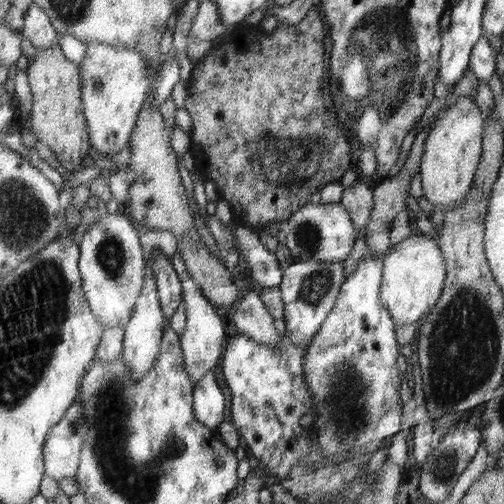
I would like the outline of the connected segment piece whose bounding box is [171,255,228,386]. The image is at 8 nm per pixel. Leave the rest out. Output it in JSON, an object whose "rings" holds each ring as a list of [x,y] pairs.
{"rings":[[[173,255],[171,259],[179,266],[178,273],[184,288],[184,303],[188,314],[185,332],[180,335],[183,359],[185,359],[185,367],[187,367],[187,373],[189,373],[191,381],[197,386],[201,379],[217,366],[221,356],[224,356],[223,350],[226,349],[228,344],[227,332],[225,332],[227,320],[217,312],[217,307],[212,302],[209,302],[197,280],[189,274],[185,267],[179,265],[178,256]]]}

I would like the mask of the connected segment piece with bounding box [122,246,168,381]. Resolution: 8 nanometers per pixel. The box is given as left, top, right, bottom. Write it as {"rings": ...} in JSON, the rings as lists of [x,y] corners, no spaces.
{"rings":[[[158,246],[146,250],[148,262],[146,262],[146,286],[142,290],[140,299],[137,300],[136,306],[132,314],[132,319],[126,324],[124,331],[124,347],[122,354],[125,355],[125,362],[131,367],[131,375],[133,379],[141,381],[155,365],[162,349],[162,342],[164,339],[164,330],[168,323],[164,315],[160,296],[157,290],[157,279],[155,278],[152,264],[154,263],[154,256],[157,253],[163,253]]]}

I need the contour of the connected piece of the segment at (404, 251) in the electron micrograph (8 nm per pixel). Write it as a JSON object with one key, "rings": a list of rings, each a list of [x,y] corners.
{"rings":[[[412,233],[405,242],[397,244],[395,250],[384,257],[384,275],[380,299],[387,307],[397,327],[421,322],[421,318],[425,318],[425,316],[435,308],[435,305],[439,302],[442,292],[444,291],[444,282],[447,278],[447,265],[445,261],[440,244],[437,243],[431,235],[424,233]]]}

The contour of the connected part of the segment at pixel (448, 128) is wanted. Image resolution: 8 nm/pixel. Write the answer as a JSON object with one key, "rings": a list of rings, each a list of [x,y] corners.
{"rings":[[[462,96],[456,104],[449,107],[445,116],[437,121],[426,142],[419,172],[423,194],[431,205],[440,204],[451,209],[452,206],[464,202],[466,196],[472,191],[477,169],[480,167],[481,155],[484,153],[485,131],[486,116],[483,115],[483,110],[477,106],[474,99],[468,96]]]}

